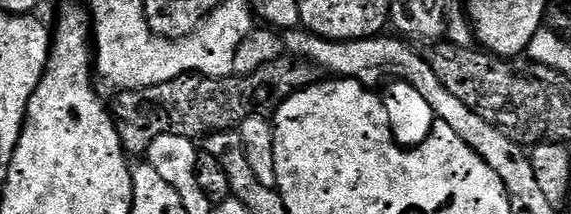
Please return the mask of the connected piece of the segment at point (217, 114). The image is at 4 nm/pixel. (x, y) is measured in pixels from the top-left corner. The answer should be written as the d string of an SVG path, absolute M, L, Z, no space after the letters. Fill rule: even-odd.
M281 56L246 77L206 78L202 74L181 74L155 86L143 86L141 90L122 90L114 106L112 102L112 113L127 155L142 156L156 136L171 134L202 140L222 130L241 127L248 117L273 115L295 90L305 90L319 78L320 71L314 63Z

